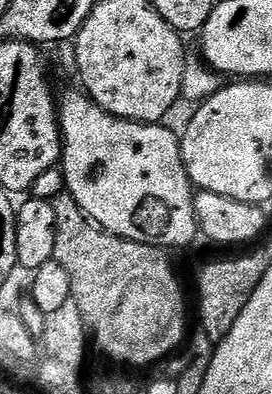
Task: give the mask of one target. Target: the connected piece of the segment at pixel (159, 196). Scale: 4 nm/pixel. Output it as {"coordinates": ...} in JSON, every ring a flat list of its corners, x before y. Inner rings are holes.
{"coordinates":[[85,92,70,93,66,98,61,98,58,105,58,128,62,130,62,160,60,168,62,174,66,176,66,189,68,193,74,197,75,202,86,215,100,223,102,229,107,229,110,233,115,233,117,237,123,237,129,241,139,241,140,243,148,243,149,245,159,246,167,251,173,249,182,249,185,245,190,245,194,241,194,236,199,236,200,230,198,220,194,214,194,195,195,186,190,183,190,176,186,170,186,164,182,162,182,143,177,132,173,133,170,129,165,129,162,123,147,123,145,121,125,121,122,117,112,115,108,111,104,111,90,96]]}

